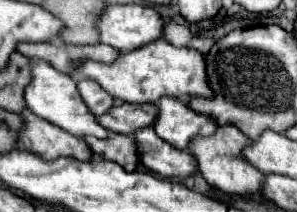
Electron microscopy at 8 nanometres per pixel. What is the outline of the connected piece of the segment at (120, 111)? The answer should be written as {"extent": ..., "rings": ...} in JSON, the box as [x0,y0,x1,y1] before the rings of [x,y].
{"extent":[98,102,158,134],"rings":[[[118,102],[114,104],[106,114],[98,116],[98,122],[118,134],[132,134],[138,128],[150,126],[158,114],[156,104],[128,104],[128,102]]]}

